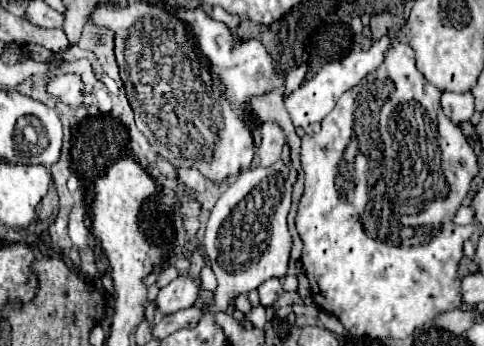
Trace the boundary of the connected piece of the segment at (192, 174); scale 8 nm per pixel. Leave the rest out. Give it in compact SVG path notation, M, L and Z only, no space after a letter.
M178 169L180 175L180 183L186 185L188 189L194 189L194 193L202 193L206 179L196 171L196 169Z

